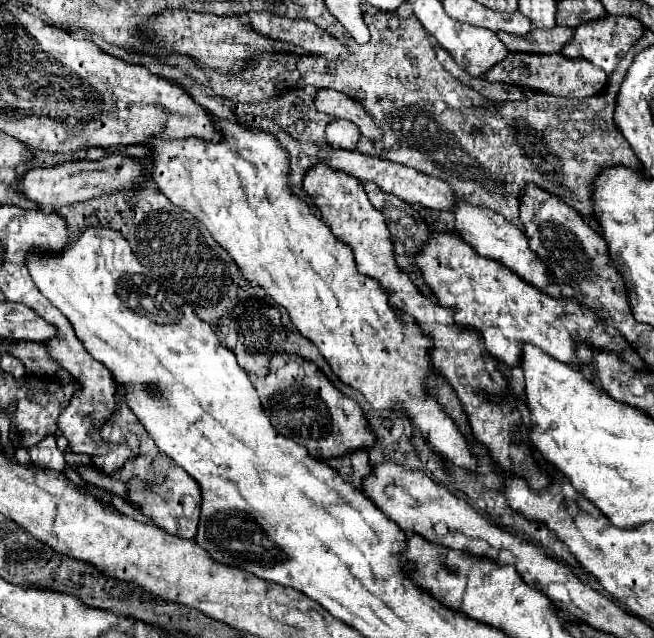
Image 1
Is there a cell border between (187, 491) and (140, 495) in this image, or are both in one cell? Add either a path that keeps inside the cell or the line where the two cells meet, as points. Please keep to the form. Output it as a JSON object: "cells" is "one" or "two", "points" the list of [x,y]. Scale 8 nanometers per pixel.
{"cells":"one","points":[[183,488],[170,507]]}

